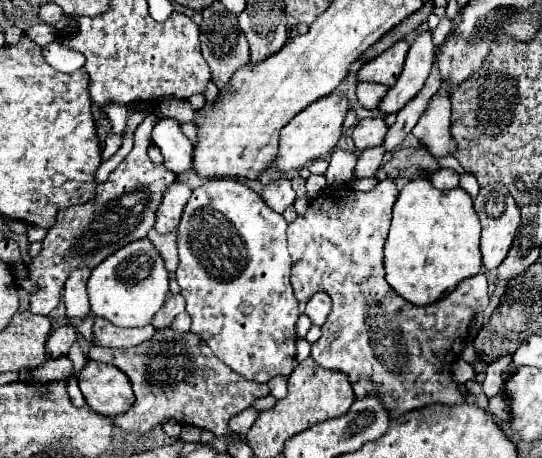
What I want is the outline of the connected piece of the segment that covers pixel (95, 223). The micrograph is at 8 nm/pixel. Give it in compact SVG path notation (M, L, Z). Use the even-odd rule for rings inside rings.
M150 113L146 121L134 133L134 149L130 155L110 173L110 177L98 185L96 197L84 205L72 205L58 213L56 225L42 241L42 251L30 263L30 279L40 287L32 293L30 313L48 315L60 301L66 277L80 267L94 269L108 255L120 247L144 239L148 229L154 227L156 209L160 205L166 185L174 183L176 175L164 165L156 165L148 157L150 131L158 121L158 113Z

